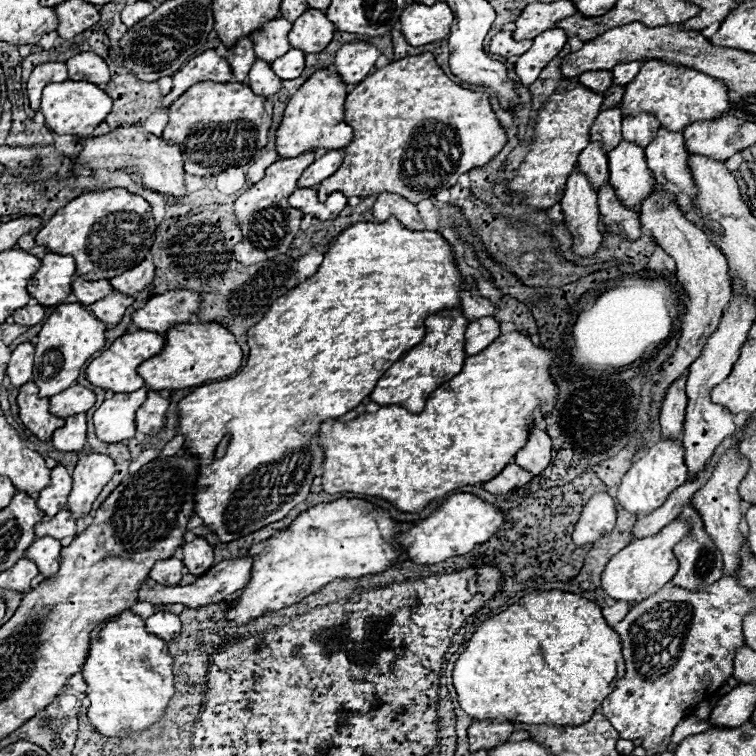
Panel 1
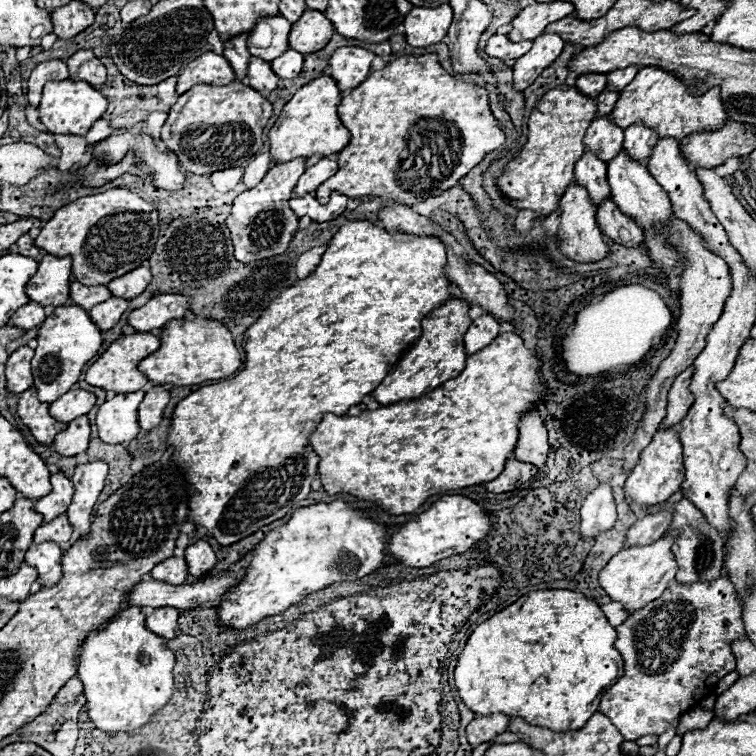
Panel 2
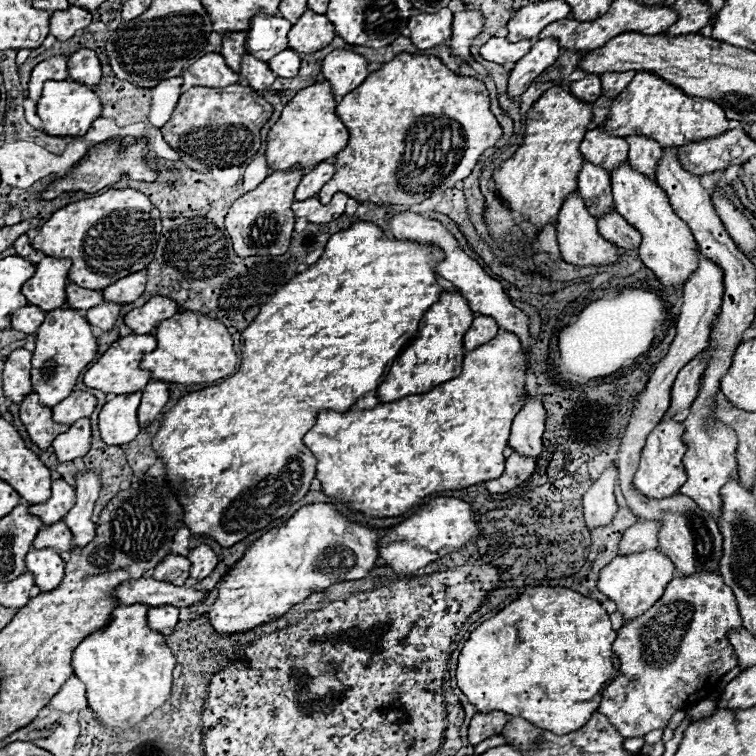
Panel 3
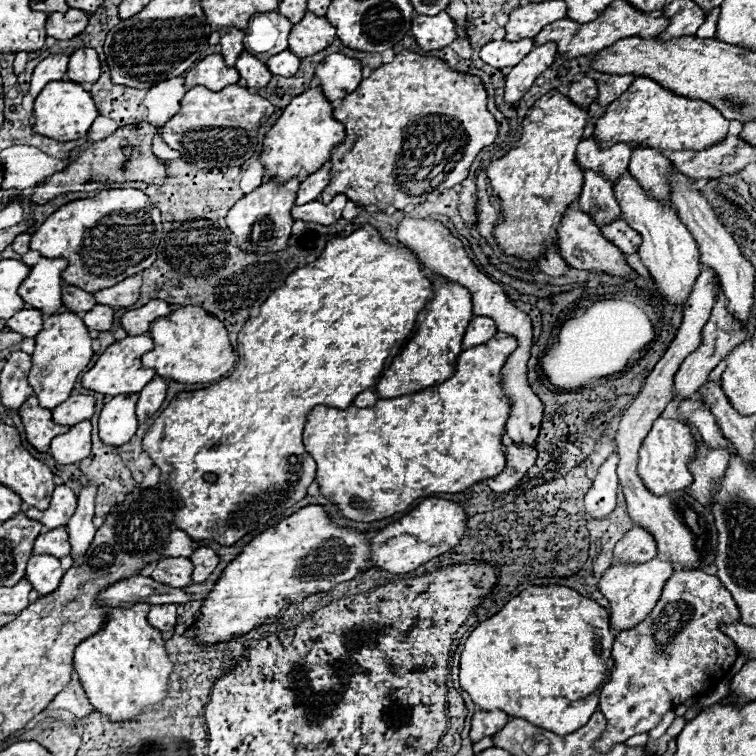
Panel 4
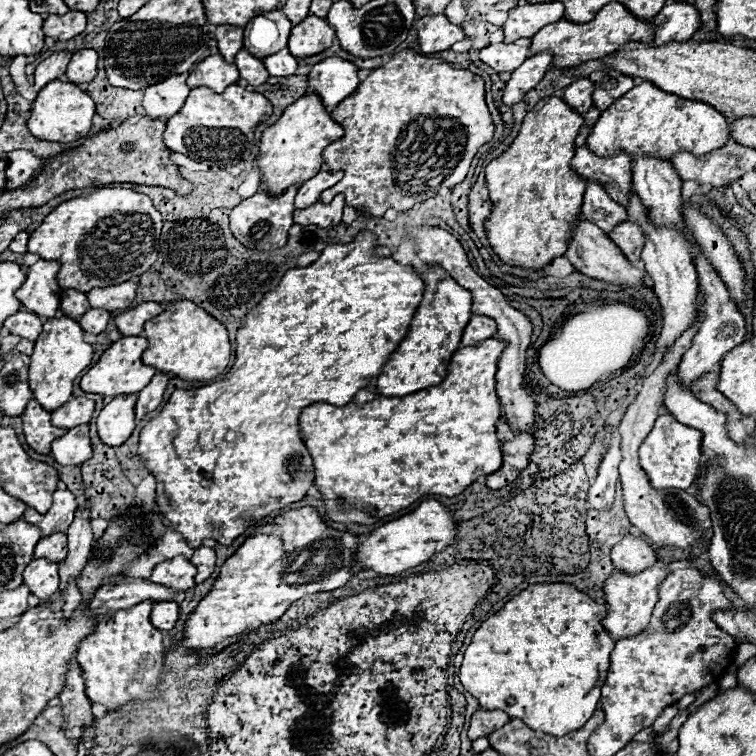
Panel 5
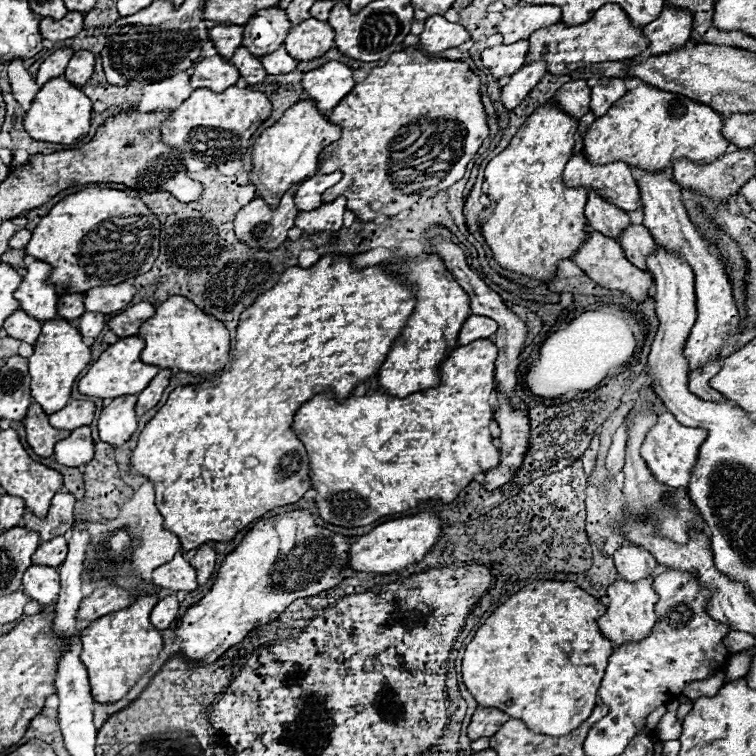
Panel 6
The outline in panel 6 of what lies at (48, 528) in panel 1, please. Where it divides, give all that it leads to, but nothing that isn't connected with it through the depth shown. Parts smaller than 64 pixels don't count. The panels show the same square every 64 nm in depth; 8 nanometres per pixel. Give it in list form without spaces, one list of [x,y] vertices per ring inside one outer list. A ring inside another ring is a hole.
[[[56,536],[54,540],[42,542],[38,546],[38,550],[32,556],[32,564],[40,564],[40,566],[50,566],[50,568],[58,568],[64,558],[66,558],[66,540],[64,536]]]

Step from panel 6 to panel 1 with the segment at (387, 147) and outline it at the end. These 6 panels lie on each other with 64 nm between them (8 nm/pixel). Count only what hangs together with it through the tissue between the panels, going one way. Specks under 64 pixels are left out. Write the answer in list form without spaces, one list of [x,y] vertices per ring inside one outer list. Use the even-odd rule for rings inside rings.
[[[430,52],[390,62],[366,76],[346,96],[344,122],[354,128],[354,140],[344,148],[340,168],[318,186],[320,202],[338,190],[346,198],[388,192],[418,204],[454,186],[460,174],[484,166],[506,144],[488,94],[452,82]]]

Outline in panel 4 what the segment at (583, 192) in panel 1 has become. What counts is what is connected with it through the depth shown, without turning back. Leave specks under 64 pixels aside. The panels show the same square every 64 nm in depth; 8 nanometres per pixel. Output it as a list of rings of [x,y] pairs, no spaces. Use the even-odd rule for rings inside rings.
[[[574,208],[566,212],[562,224],[560,224],[560,240],[558,240],[558,246],[560,246],[560,254],[562,258],[572,266],[572,268],[578,268],[578,270],[588,270],[588,272],[602,272],[602,274],[610,274],[610,276],[620,276],[620,278],[636,278],[638,274],[626,264],[626,256],[612,244],[608,242],[600,228],[594,224],[594,220],[584,214],[580,208]]]

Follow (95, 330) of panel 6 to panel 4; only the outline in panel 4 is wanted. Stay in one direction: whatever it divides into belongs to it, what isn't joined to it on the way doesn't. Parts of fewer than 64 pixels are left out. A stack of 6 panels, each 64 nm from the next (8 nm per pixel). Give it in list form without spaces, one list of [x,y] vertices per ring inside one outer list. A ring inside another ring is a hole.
[[[96,304],[92,310],[88,310],[84,314],[84,324],[88,330],[96,330],[96,332],[106,332],[112,326],[114,320],[114,310],[110,306],[100,306]]]

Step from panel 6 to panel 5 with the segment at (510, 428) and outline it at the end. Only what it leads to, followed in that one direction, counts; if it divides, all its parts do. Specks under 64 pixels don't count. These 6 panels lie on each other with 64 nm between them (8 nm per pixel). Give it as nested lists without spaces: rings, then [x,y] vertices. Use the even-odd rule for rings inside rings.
[[[518,432],[510,440],[502,442],[504,464],[498,472],[486,476],[486,486],[492,490],[500,490],[512,484],[518,478],[518,474],[528,466],[532,450],[534,450],[534,440],[526,432]]]

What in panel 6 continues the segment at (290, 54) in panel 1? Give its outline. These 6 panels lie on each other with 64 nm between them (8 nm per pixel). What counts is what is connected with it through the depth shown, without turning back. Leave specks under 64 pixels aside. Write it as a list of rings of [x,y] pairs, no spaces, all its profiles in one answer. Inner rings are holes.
[[[278,48],[270,56],[262,56],[260,60],[262,60],[268,74],[286,74],[286,72],[292,72],[298,64],[298,60],[288,56],[284,48]]]

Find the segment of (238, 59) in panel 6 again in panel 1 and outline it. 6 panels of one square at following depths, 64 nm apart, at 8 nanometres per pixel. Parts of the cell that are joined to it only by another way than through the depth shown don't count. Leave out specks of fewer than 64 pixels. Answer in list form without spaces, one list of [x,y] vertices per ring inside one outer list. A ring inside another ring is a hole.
[[[258,58],[252,64],[248,84],[256,94],[262,94],[262,96],[272,96],[282,88],[282,80],[278,80],[278,76],[274,76],[270,64],[262,62]]]

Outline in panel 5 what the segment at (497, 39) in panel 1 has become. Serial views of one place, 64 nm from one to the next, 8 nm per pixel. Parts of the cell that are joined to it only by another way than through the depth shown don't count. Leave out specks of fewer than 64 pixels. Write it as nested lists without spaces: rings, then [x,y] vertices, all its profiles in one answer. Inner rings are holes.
[[[522,38],[512,44],[492,44],[480,50],[480,60],[488,64],[496,74],[502,72],[514,72],[526,58],[530,50],[530,40]]]

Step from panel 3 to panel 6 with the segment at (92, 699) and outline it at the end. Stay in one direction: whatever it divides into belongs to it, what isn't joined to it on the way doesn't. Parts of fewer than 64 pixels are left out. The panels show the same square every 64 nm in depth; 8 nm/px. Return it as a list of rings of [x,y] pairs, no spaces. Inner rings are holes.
[[[142,594],[130,606],[94,620],[94,622],[90,622],[90,626],[86,626],[82,630],[84,648],[82,648],[80,660],[88,670],[92,698],[96,702],[114,704],[114,702],[122,700],[124,694],[138,682],[138,678],[142,674],[148,672],[150,664],[158,658],[158,654],[162,650],[162,636],[158,630],[166,630],[176,620],[178,600],[176,600],[176,596],[166,596],[158,604],[156,602],[158,602],[156,594],[154,596]]]

